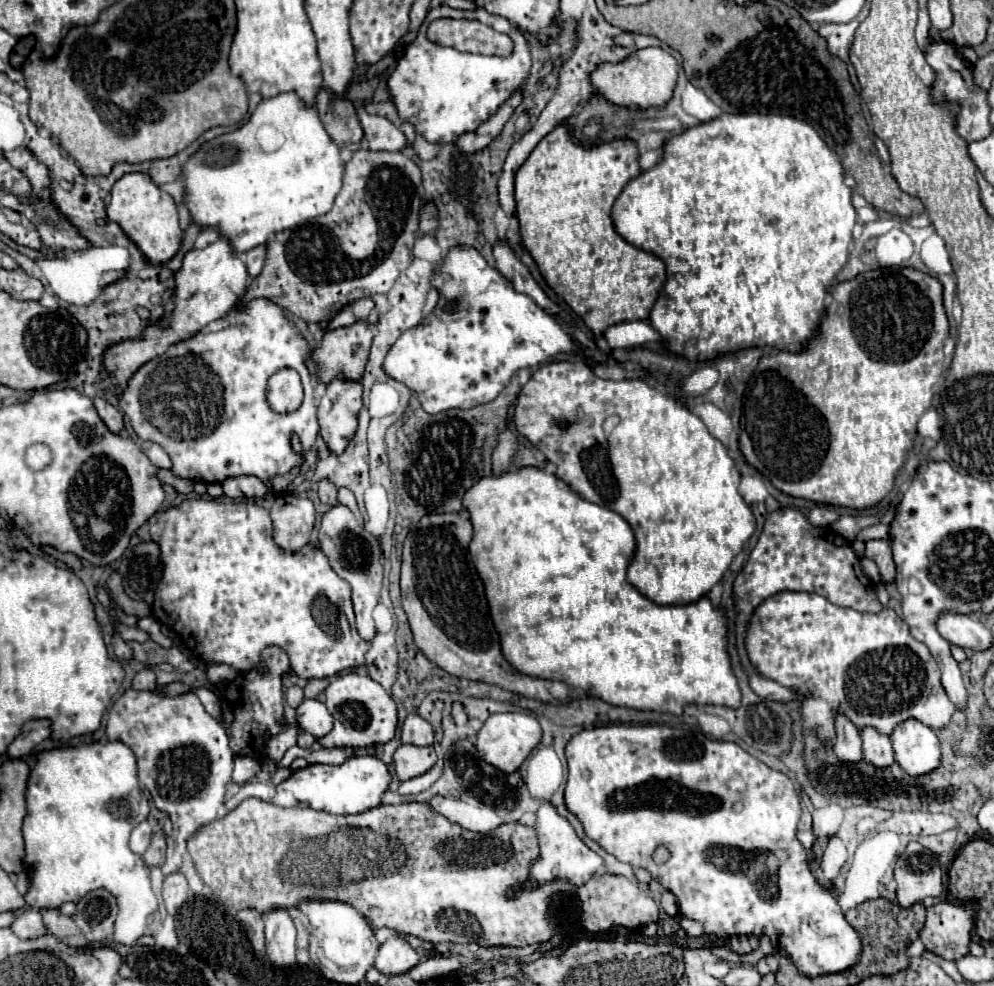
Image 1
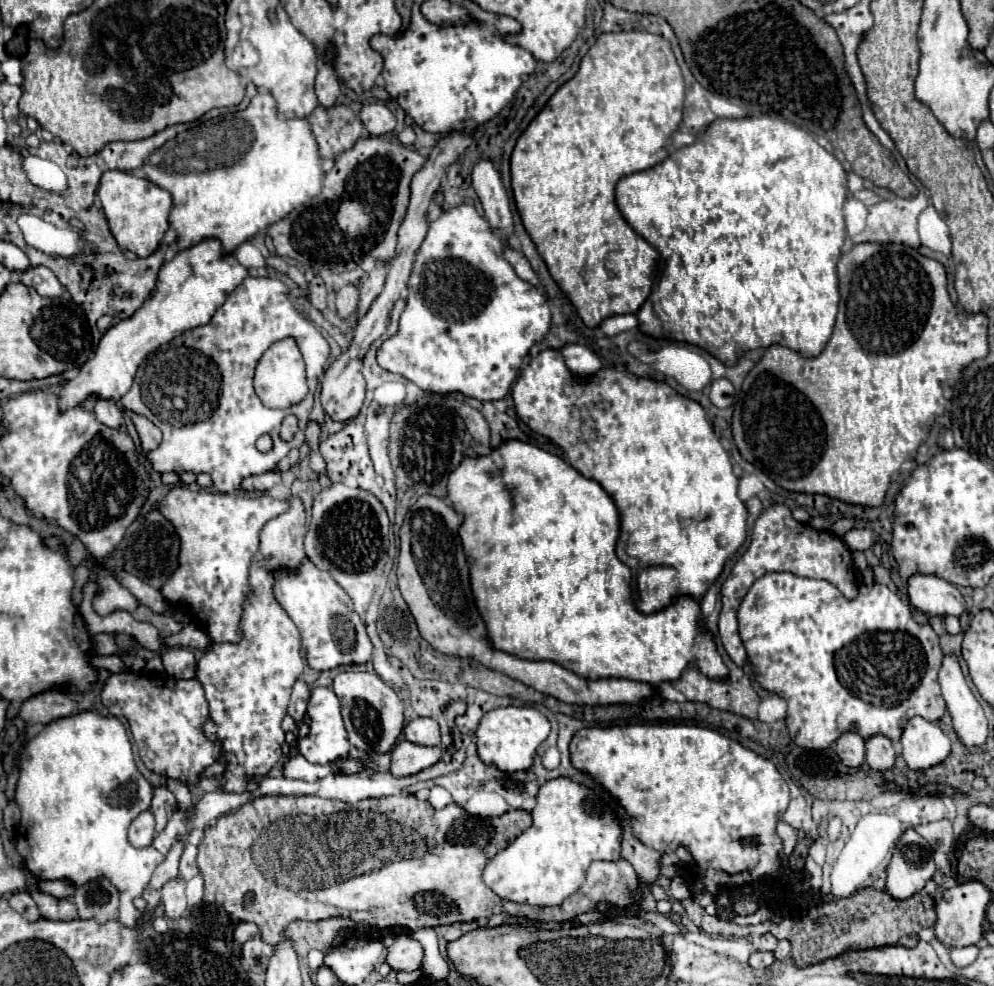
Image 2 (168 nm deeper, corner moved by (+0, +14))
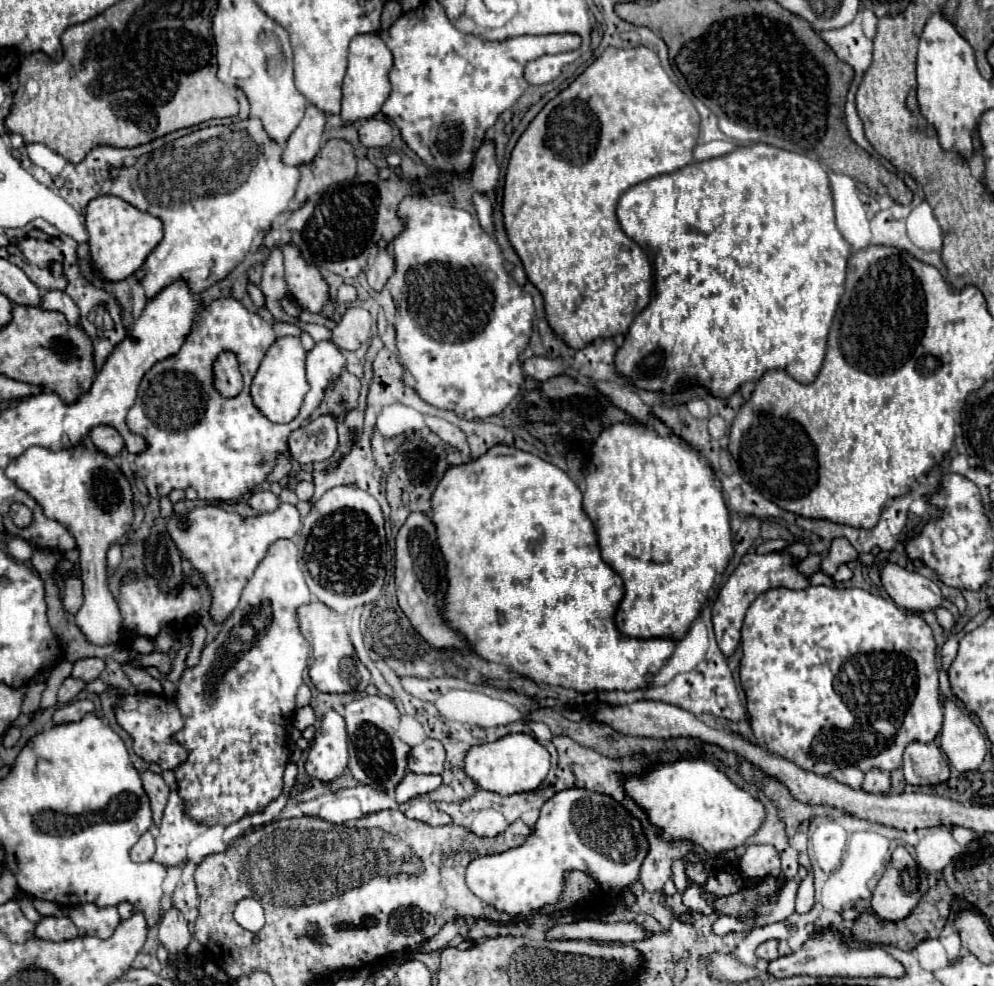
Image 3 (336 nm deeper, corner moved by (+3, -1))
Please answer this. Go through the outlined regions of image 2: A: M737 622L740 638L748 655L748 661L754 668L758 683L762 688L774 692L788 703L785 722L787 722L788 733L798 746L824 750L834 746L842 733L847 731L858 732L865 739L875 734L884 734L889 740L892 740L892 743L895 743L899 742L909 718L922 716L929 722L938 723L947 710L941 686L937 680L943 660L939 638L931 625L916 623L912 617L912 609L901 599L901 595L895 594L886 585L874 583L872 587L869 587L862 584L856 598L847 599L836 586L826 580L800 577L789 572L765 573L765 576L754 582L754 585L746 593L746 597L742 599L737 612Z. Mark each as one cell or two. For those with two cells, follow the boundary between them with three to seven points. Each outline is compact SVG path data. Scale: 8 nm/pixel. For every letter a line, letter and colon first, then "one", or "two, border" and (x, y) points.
A: one

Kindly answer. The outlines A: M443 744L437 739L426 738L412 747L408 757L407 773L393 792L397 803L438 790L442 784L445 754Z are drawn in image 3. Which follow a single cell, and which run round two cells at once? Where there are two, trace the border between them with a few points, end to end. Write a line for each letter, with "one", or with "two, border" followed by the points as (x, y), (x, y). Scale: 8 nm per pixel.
A: two, border (407, 770), (421, 774), (441, 774)

